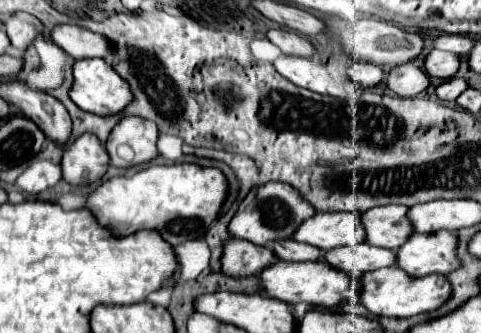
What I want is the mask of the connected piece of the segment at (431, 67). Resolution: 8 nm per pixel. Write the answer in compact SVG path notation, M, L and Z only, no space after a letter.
M432 49L424 59L424 71L430 77L438 77L438 79L452 79L454 73L458 71L458 65L460 65L458 55L438 49Z

